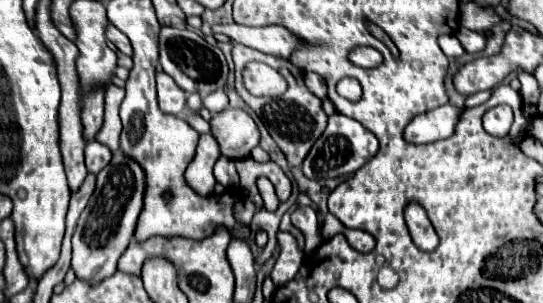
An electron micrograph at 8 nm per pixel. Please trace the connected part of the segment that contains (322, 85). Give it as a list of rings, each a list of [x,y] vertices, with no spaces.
[[[306,73],[306,75],[304,75],[304,83],[306,83],[306,87],[308,87],[318,99],[327,98],[326,83],[321,77],[318,77],[316,73]]]

